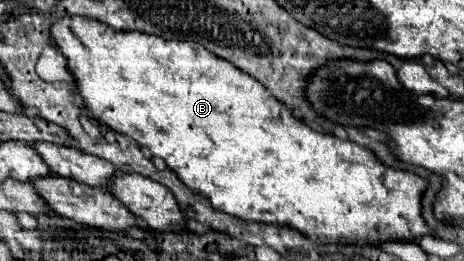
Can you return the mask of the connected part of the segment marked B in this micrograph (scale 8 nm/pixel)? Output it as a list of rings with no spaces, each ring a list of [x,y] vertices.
[[[64,16],[64,18],[56,20],[56,24],[52,24],[52,28],[48,32],[50,32],[50,40],[52,40],[54,48],[60,54],[64,54],[64,58],[68,62],[68,70],[70,70],[72,82],[76,84],[76,92],[80,92],[84,110],[88,110],[94,120],[112,128],[116,134],[132,138],[140,148],[146,148],[150,152],[150,156],[162,158],[166,162],[166,166],[172,172],[176,172],[176,176],[180,176],[180,180],[190,190],[200,192],[202,196],[208,196],[210,204],[216,210],[222,210],[226,214],[232,214],[232,216],[248,220],[248,222],[288,226],[288,228],[294,228],[300,232],[306,232],[308,238],[312,238],[316,242],[324,242],[324,244],[326,242],[366,244],[366,242],[378,242],[378,240],[414,242],[416,238],[420,238],[428,232],[428,228],[420,216],[420,194],[426,188],[426,182],[422,178],[418,178],[416,174],[406,172],[406,170],[396,170],[396,168],[384,166],[368,148],[362,148],[350,140],[340,140],[336,136],[322,134],[322,132],[316,132],[316,130],[304,126],[298,118],[292,116],[292,112],[284,104],[274,100],[270,96],[270,92],[264,86],[260,86],[252,76],[244,74],[242,70],[238,70],[236,66],[218,58],[216,54],[208,52],[200,44],[164,40],[164,38],[140,34],[140,32],[118,32],[106,24],[100,24],[100,20],[92,20],[86,16]]]

